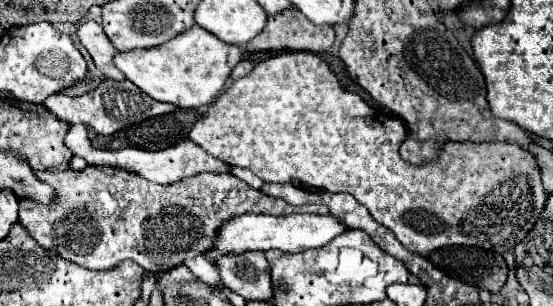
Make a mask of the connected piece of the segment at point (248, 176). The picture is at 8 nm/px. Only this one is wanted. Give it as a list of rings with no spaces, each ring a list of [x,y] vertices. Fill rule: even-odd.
[[[231,167],[231,173],[235,175],[235,177],[239,177],[241,181],[245,181],[245,183],[249,183],[253,189],[261,189],[261,185],[263,185],[263,181],[253,173],[253,171],[249,171],[249,169],[241,169],[241,167]]]

